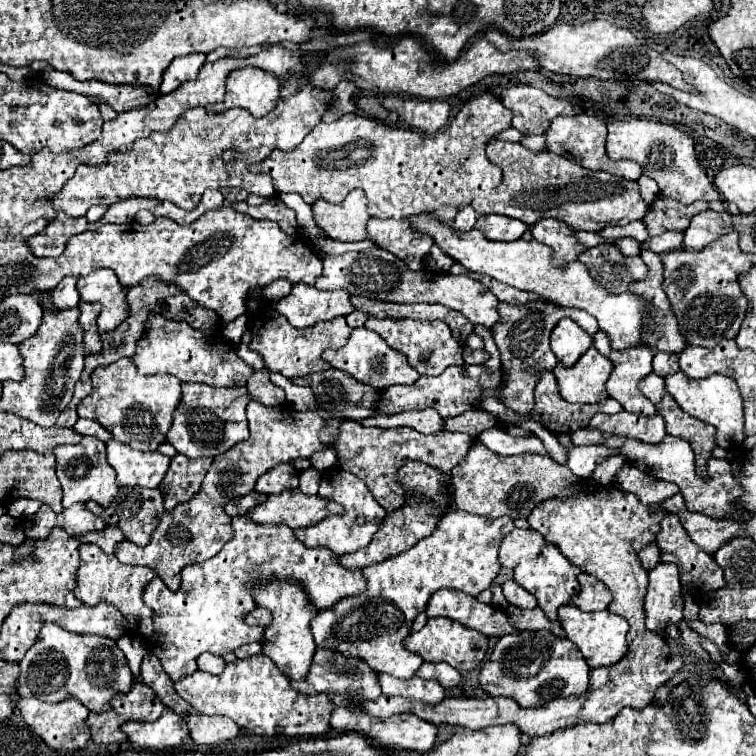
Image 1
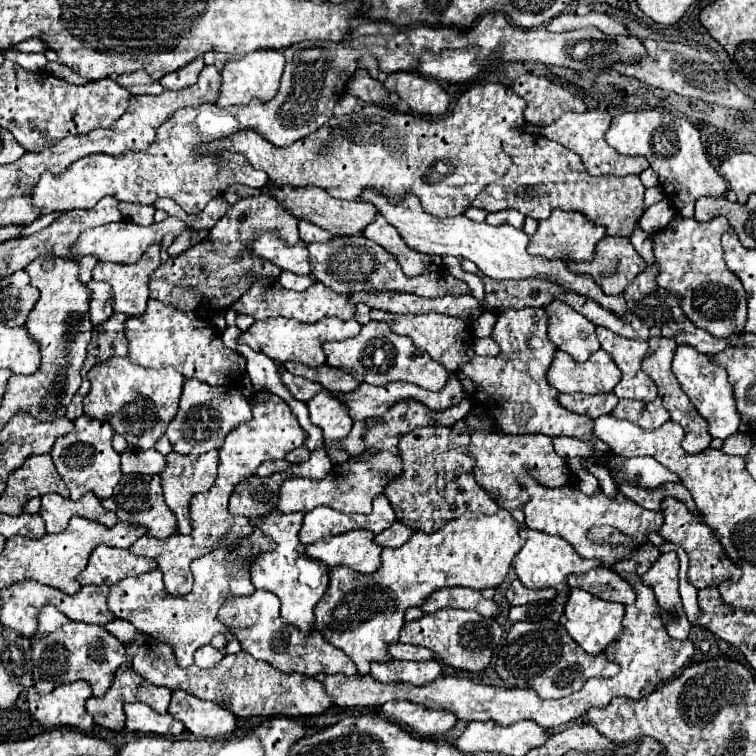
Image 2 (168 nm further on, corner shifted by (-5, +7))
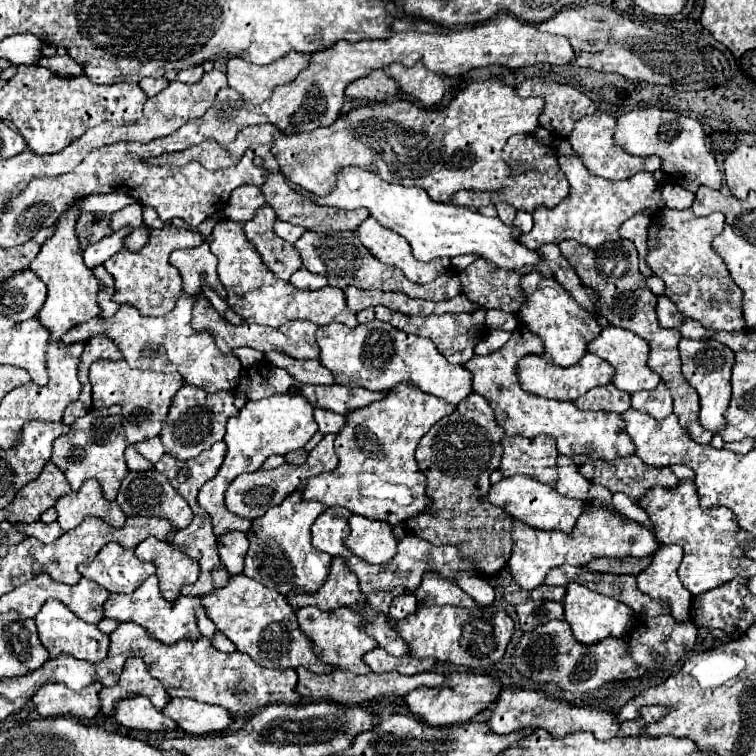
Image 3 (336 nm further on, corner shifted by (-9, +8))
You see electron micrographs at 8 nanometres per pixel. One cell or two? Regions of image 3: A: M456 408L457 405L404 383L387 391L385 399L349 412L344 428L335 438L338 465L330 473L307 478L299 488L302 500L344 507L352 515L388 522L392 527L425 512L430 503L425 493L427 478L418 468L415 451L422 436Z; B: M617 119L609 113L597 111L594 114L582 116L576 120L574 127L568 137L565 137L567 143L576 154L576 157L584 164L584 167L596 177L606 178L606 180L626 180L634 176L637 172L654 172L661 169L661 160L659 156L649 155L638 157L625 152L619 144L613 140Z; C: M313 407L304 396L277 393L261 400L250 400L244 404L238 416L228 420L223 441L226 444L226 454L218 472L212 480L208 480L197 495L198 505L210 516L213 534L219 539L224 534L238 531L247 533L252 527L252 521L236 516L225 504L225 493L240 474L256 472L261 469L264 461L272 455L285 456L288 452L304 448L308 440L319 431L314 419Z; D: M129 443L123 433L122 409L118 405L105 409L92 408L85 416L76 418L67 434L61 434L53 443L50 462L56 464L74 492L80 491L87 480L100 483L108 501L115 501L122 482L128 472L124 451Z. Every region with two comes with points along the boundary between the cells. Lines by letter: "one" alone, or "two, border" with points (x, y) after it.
A: one
B: one
C: one
D: one

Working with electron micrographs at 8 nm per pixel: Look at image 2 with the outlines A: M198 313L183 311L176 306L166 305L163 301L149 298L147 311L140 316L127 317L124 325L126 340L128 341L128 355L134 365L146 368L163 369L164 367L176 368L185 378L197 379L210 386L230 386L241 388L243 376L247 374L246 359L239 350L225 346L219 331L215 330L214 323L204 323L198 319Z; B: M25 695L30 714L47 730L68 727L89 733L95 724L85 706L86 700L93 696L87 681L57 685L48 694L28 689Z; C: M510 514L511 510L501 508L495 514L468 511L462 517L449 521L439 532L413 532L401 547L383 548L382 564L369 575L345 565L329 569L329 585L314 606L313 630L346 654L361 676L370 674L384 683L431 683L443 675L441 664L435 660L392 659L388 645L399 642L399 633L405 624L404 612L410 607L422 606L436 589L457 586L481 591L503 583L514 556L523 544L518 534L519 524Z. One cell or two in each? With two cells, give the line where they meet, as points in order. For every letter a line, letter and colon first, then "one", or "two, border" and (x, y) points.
A: one
B: one
C: two, border (391, 659), (387, 661), (374, 660), (370, 664), (369, 673)

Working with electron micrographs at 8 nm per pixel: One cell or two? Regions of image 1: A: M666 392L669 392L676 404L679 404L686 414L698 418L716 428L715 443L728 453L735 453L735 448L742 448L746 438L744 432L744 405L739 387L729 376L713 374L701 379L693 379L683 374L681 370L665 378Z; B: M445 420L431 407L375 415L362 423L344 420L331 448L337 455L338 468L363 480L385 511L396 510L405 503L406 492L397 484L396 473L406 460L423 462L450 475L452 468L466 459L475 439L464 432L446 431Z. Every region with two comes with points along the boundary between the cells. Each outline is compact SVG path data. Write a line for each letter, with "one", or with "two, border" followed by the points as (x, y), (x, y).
A: one
B: two, border (361, 424), (384, 428), (409, 426), (426, 434), (445, 431)

